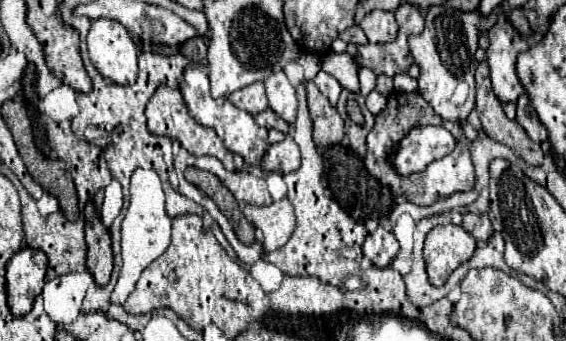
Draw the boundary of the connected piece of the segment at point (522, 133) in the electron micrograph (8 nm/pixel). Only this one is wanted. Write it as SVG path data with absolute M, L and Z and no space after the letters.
M480 62L476 68L476 112L482 122L484 132L492 140L512 148L512 152L516 156L524 158L530 166L542 164L544 154L542 154L540 144L530 140L530 136L526 134L526 130L518 122L512 122L506 118L502 102L492 92L486 62Z

